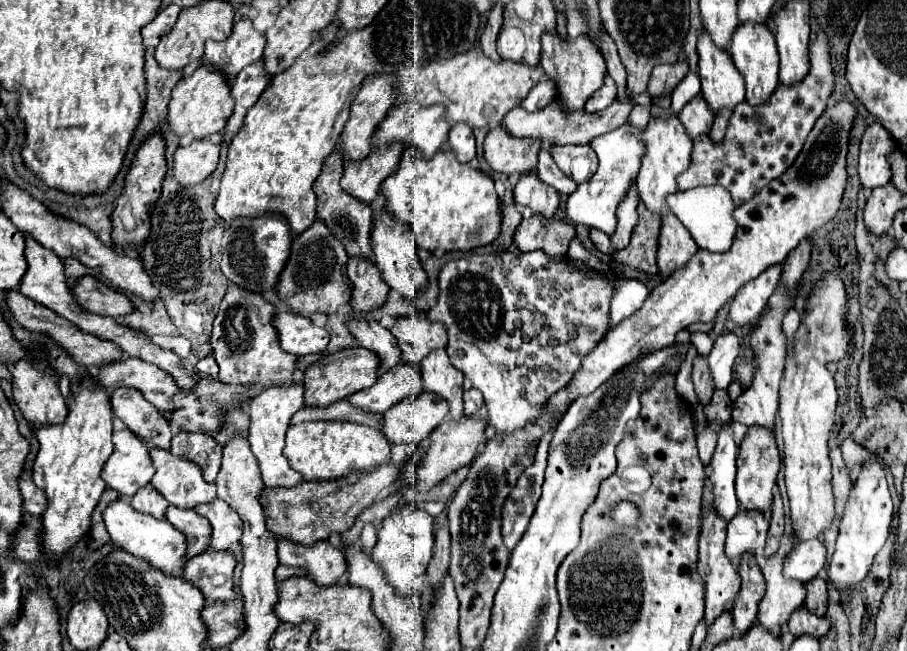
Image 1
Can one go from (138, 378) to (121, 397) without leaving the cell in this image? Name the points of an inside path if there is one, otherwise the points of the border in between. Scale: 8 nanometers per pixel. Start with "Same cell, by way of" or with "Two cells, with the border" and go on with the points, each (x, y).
Two cells, with the border (110, 392), (121, 387), (136, 389), (141, 392), (141, 395), (150, 404), (153, 404), (158, 410), (165, 413)

